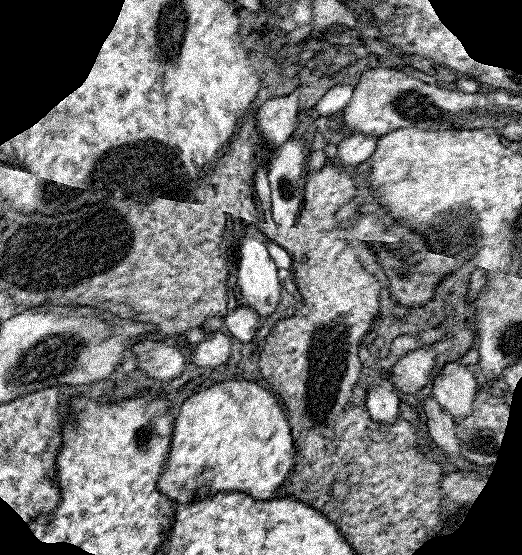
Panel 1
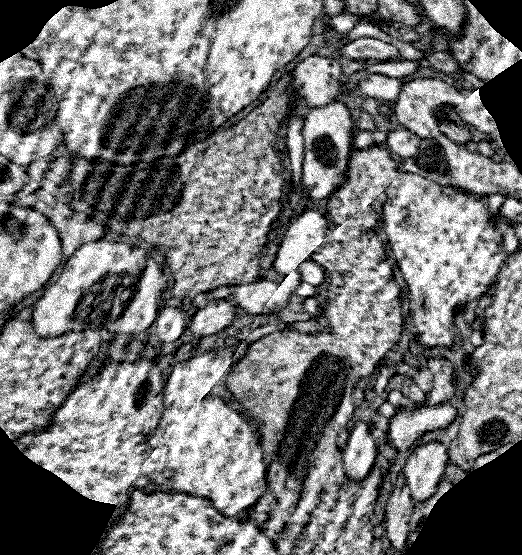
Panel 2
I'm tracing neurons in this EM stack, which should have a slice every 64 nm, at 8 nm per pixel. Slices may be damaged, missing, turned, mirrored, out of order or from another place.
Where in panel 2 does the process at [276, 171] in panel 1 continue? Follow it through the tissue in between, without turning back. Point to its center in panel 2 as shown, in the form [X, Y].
[326, 140]

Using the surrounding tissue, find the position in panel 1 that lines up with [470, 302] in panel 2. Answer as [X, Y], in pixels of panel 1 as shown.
[517, 209]

